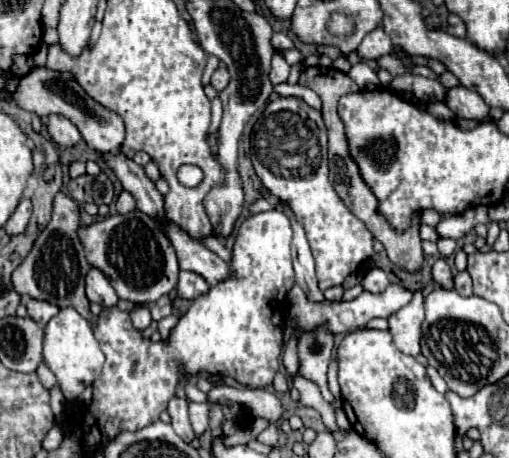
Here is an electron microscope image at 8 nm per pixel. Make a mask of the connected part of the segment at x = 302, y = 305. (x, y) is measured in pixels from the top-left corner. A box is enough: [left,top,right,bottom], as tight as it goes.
[284,284,412,342]

